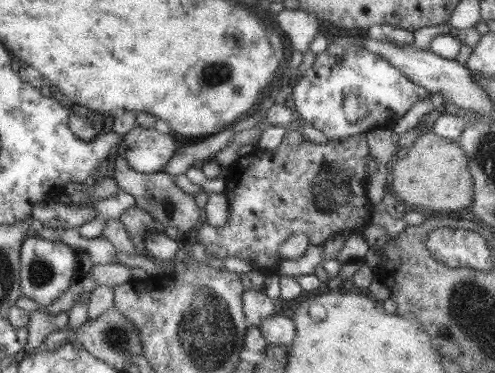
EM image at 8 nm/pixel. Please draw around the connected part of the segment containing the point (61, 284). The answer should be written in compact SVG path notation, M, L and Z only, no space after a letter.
M30 236L22 240L20 246L20 291L23 296L37 302L39 306L49 306L80 277L77 252L65 243L58 240L51 242Z

